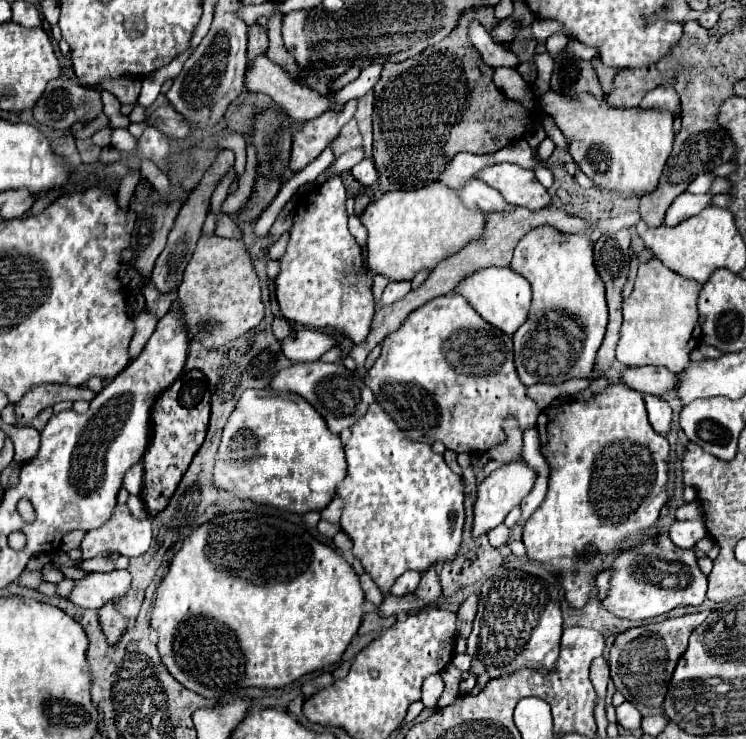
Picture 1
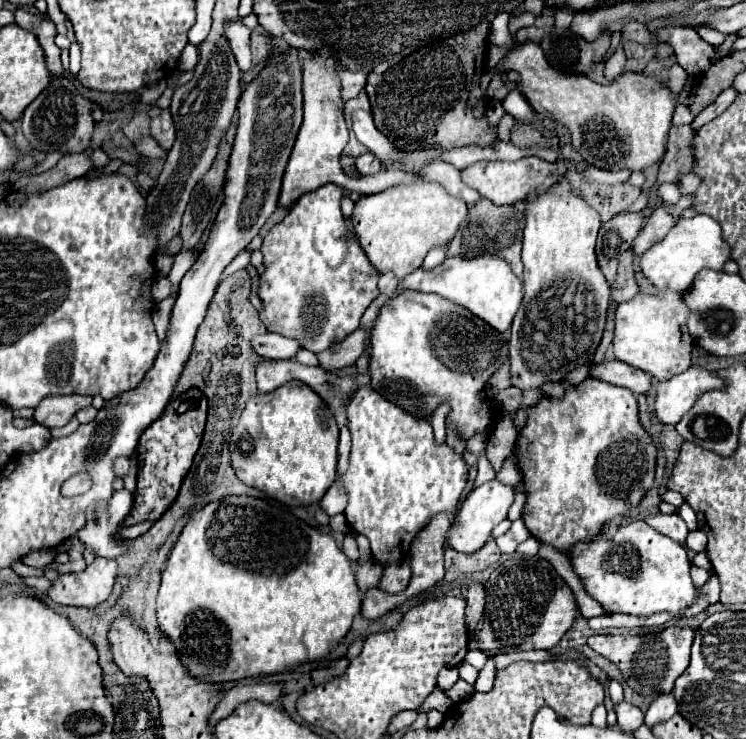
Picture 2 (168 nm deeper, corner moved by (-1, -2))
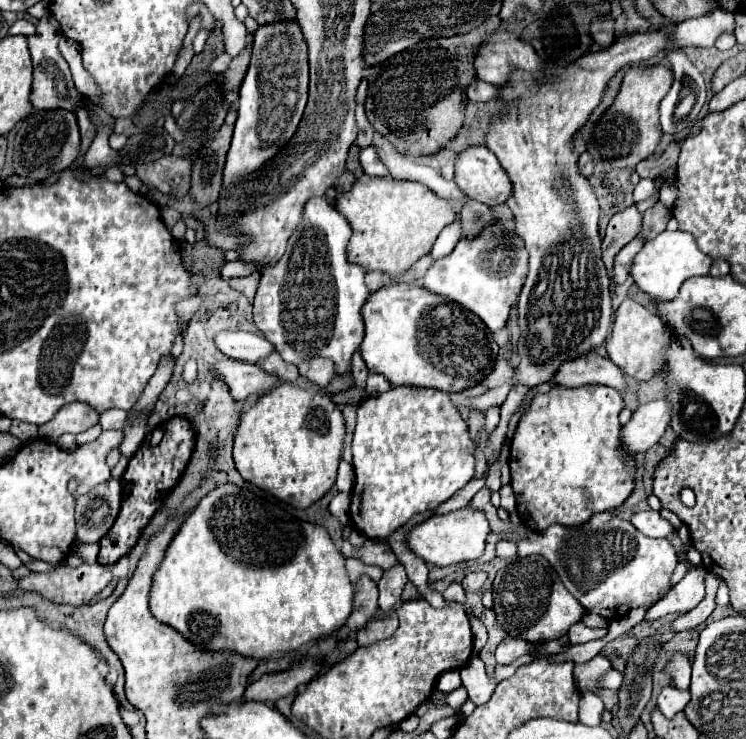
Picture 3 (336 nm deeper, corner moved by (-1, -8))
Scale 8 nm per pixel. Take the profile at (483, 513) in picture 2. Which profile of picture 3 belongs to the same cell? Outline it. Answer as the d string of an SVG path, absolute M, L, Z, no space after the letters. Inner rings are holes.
M463 507L457 511L451 511L447 515L435 515L429 517L427 521L419 523L411 533L409 533L409 547L415 555L419 555L423 561L439 565L439 567L447 567L453 563L461 563L461 561L471 561L483 555L485 551L485 539L491 533L489 529L489 521L485 511L481 509L473 509L473 507Z

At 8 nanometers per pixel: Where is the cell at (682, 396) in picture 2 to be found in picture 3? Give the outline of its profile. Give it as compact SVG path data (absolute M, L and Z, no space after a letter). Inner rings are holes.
M655 399L639 405L631 421L621 429L621 445L635 455L653 447L671 423L671 409L667 399Z

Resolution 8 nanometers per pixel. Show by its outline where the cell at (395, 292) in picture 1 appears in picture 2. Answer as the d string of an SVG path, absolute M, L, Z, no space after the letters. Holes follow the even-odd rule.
M483 253L473 259L465 259L461 255L447 257L441 265L437 265L431 271L415 269L409 277L405 277L399 283L397 291L401 291L401 289L437 293L453 303L459 303L461 307L467 307L471 313L485 319L493 329L497 329L501 333L509 329L509 325L521 305L521 297L523 297L523 285L511 271L511 265L491 253Z

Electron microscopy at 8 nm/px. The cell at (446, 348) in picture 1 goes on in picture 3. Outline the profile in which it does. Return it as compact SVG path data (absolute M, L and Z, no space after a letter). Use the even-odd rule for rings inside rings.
M393 283L371 293L363 305L365 339L361 343L361 355L371 373L381 373L391 385L409 387L433 387L445 393L461 393L481 383L493 369L499 347L493 341L487 325L471 311L459 307L459 303L435 295L419 285Z

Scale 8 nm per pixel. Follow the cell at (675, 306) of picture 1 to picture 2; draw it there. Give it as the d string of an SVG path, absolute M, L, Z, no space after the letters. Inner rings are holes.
M637 293L633 299L617 307L615 317L615 357L631 367L637 367L659 381L667 381L673 375L679 375L691 365L691 351L695 347L689 333L685 333L689 309L683 305L683 293L655 293L643 295Z

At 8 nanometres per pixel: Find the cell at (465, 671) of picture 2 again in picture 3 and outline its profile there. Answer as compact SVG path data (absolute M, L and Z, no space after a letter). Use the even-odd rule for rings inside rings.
M461 685L459 689L455 689L455 691L451 691L451 693L446 694L446 702L449 707L453 707L455 709L455 713L459 713L461 711L461 707L467 703L467 699L469 699L469 695L467 695L467 689Z

